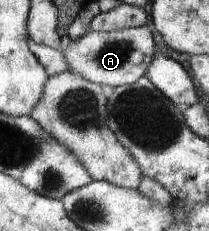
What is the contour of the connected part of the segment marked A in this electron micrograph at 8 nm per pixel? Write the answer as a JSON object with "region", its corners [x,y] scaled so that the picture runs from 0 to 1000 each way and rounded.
{"region":[[[684,108],[507,143],[426,130],[378,160],[378,173],[330,182],[297,238],[335,312],[474,372],[531,372],[536,390],[555,372],[612,368],[684,333],[732,260],[737,225],[727,156]]]}

